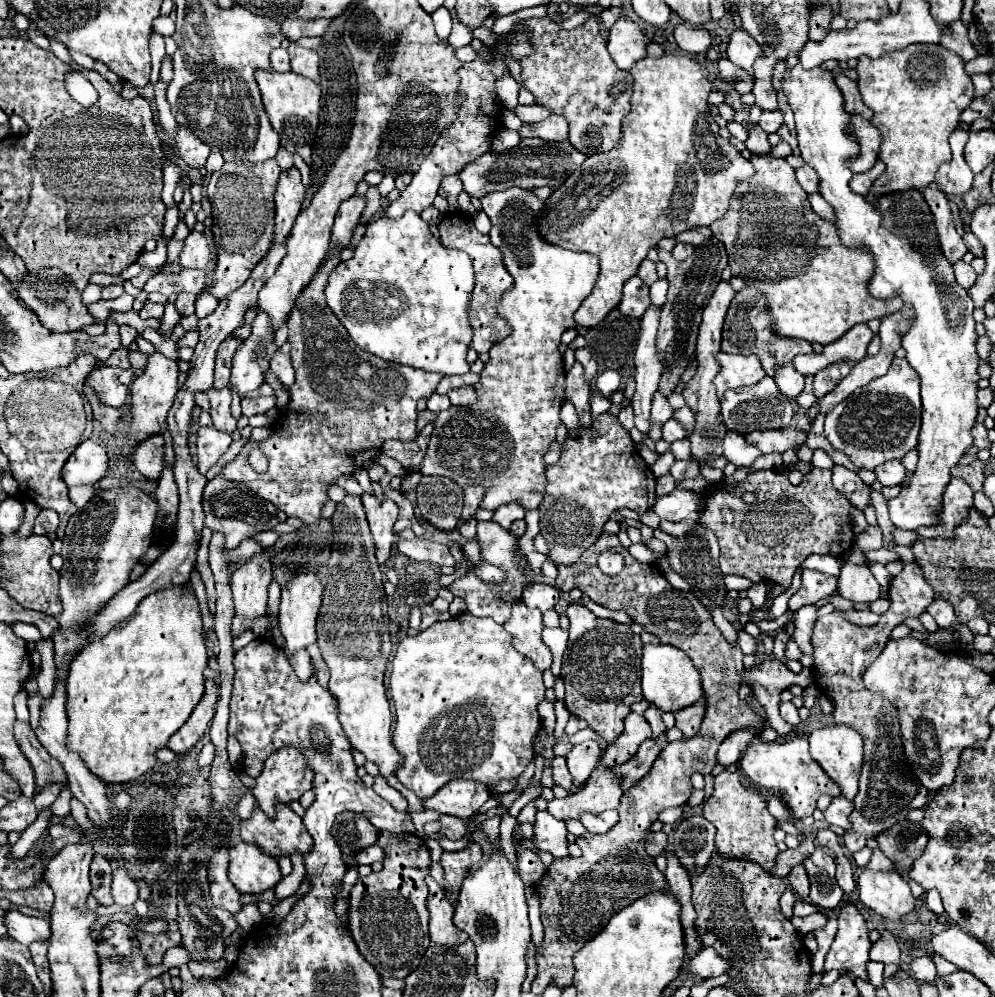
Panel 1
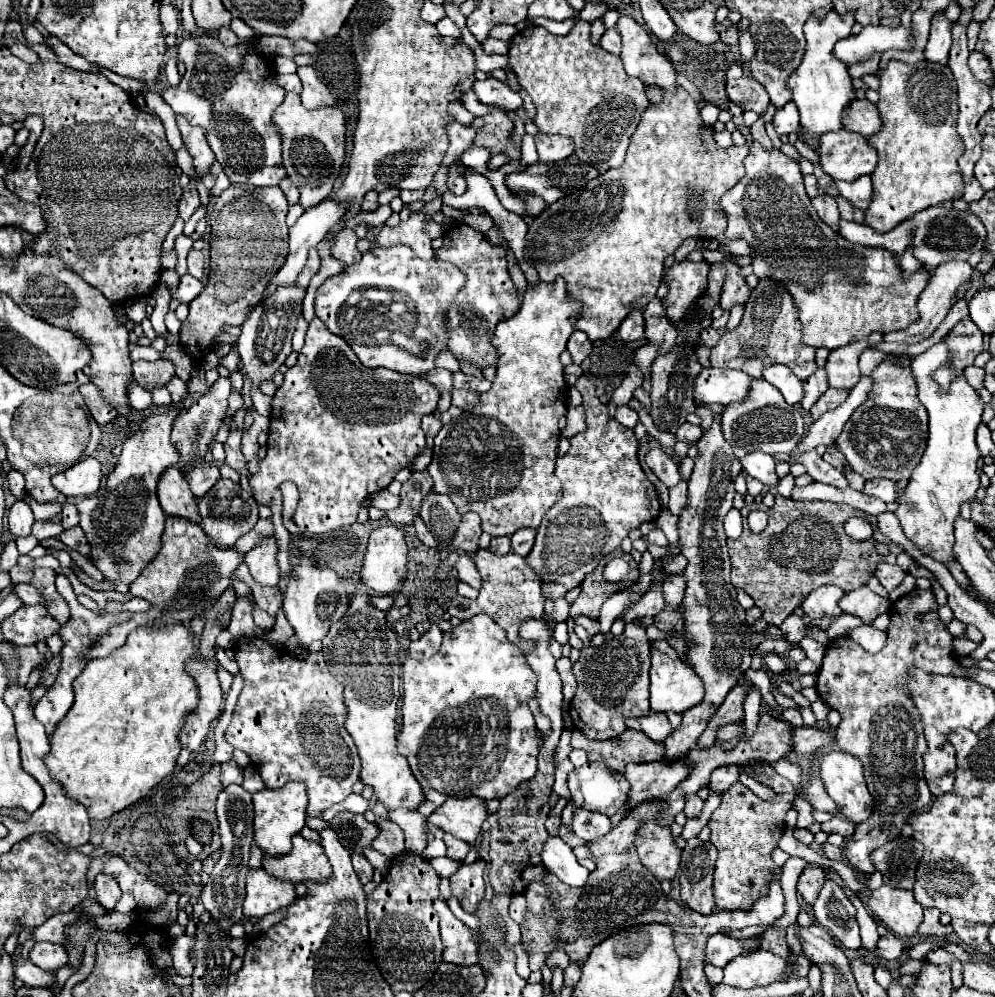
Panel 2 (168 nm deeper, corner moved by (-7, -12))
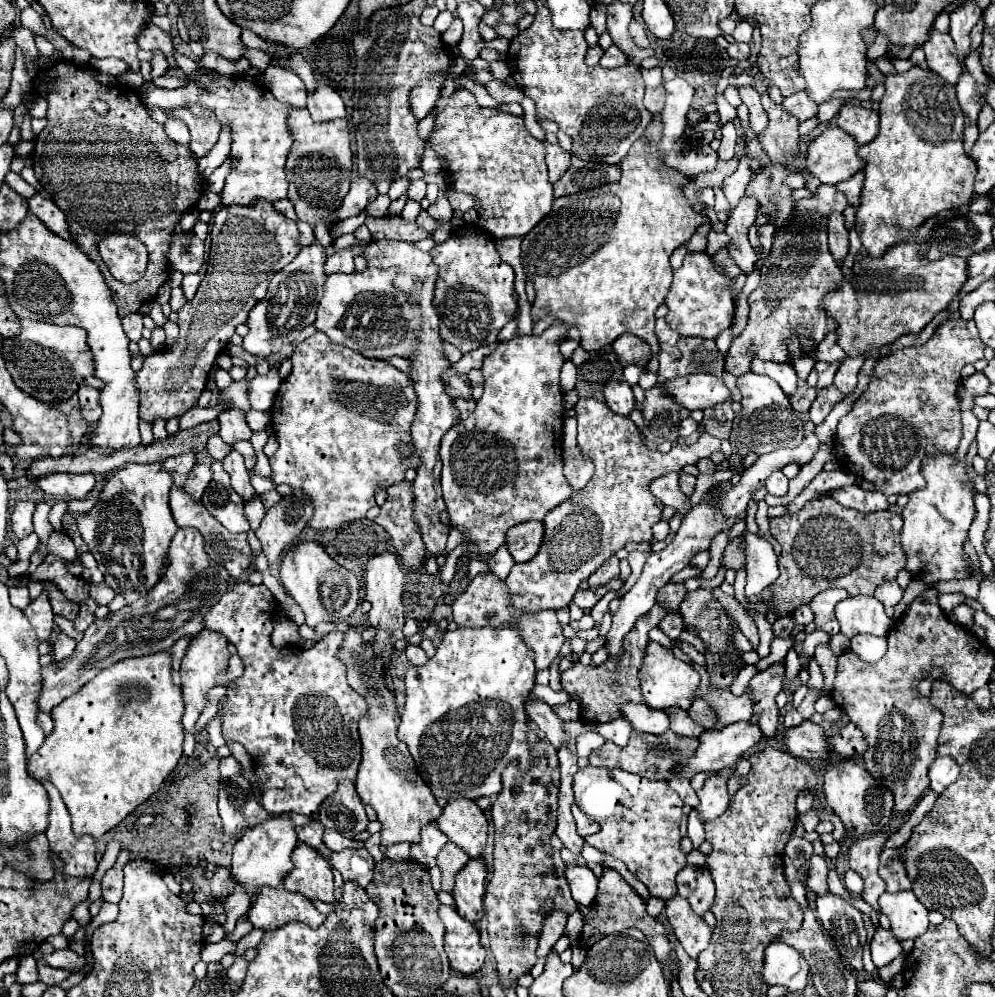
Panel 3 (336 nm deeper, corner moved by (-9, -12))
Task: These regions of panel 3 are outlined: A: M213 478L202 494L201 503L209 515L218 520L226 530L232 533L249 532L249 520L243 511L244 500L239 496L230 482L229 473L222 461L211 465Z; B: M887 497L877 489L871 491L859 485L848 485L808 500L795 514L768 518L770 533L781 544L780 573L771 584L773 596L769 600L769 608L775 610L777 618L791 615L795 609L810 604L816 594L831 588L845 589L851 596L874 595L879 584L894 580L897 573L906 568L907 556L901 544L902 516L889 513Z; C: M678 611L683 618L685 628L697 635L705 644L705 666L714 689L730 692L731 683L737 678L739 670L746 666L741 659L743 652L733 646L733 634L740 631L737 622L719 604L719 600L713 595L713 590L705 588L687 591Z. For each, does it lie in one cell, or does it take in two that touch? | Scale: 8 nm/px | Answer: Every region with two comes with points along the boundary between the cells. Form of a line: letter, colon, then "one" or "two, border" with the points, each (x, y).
A: one
B: two, border (827, 494), (842, 505), (853, 507), (859, 511), (887, 511)
C: one

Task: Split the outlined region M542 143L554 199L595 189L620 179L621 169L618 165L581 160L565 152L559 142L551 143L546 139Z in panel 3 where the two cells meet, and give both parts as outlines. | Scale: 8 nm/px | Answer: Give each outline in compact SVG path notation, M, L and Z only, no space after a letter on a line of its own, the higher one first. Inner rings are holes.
M547 139L542 141L546 164L548 166L548 176L550 183L555 183L560 176L569 169L572 154L565 152L559 142L551 143Z
M572 155L569 169L560 176L559 180L552 183L553 196L556 199L595 189L601 185L617 182L620 176L621 169L618 165L594 163Z

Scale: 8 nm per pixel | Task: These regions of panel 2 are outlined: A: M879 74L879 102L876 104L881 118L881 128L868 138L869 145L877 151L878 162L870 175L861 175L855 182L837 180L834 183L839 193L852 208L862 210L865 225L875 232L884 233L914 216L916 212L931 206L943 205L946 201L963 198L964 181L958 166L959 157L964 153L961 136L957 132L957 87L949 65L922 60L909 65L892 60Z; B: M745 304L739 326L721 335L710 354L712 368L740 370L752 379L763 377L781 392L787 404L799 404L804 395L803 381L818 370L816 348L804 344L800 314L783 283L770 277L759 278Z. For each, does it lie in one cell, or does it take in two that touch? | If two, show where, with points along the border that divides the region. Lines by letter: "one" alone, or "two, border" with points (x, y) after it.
A: two, border (870, 175), (872, 195), (864, 211)
B: two, border (762, 376), (761, 373), (768, 366), (782, 363), (802, 381)

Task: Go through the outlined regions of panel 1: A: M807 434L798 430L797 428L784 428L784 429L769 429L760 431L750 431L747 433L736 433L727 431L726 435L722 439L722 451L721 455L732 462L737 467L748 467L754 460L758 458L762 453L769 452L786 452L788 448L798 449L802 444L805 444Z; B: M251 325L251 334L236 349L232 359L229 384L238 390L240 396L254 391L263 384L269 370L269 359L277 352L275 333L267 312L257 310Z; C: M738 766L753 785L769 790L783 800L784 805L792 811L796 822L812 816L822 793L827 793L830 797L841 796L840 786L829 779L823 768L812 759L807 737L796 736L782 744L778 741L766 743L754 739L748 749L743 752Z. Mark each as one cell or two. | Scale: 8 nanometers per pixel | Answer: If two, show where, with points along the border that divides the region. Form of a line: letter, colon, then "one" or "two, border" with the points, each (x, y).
A: two, border (743, 434), (747, 441), (763, 452)
B: one
C: one

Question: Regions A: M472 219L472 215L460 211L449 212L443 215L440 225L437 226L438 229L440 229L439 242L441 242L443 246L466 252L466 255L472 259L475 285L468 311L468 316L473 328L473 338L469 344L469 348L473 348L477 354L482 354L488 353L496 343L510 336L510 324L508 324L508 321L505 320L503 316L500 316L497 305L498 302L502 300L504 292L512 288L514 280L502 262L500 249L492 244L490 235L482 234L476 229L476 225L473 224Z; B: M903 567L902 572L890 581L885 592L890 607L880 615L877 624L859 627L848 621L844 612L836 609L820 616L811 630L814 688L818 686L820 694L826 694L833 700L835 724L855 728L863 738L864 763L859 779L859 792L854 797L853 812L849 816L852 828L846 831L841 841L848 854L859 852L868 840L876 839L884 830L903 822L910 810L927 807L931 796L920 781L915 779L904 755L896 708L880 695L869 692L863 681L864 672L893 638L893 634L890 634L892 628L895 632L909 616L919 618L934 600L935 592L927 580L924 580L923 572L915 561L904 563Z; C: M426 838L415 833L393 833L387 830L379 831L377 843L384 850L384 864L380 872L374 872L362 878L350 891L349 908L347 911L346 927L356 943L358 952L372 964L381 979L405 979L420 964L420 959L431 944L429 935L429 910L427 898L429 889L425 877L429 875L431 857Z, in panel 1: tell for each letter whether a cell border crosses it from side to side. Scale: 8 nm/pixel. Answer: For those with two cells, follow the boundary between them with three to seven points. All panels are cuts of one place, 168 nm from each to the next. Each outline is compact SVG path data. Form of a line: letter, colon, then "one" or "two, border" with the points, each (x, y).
A: one
B: one
C: one

